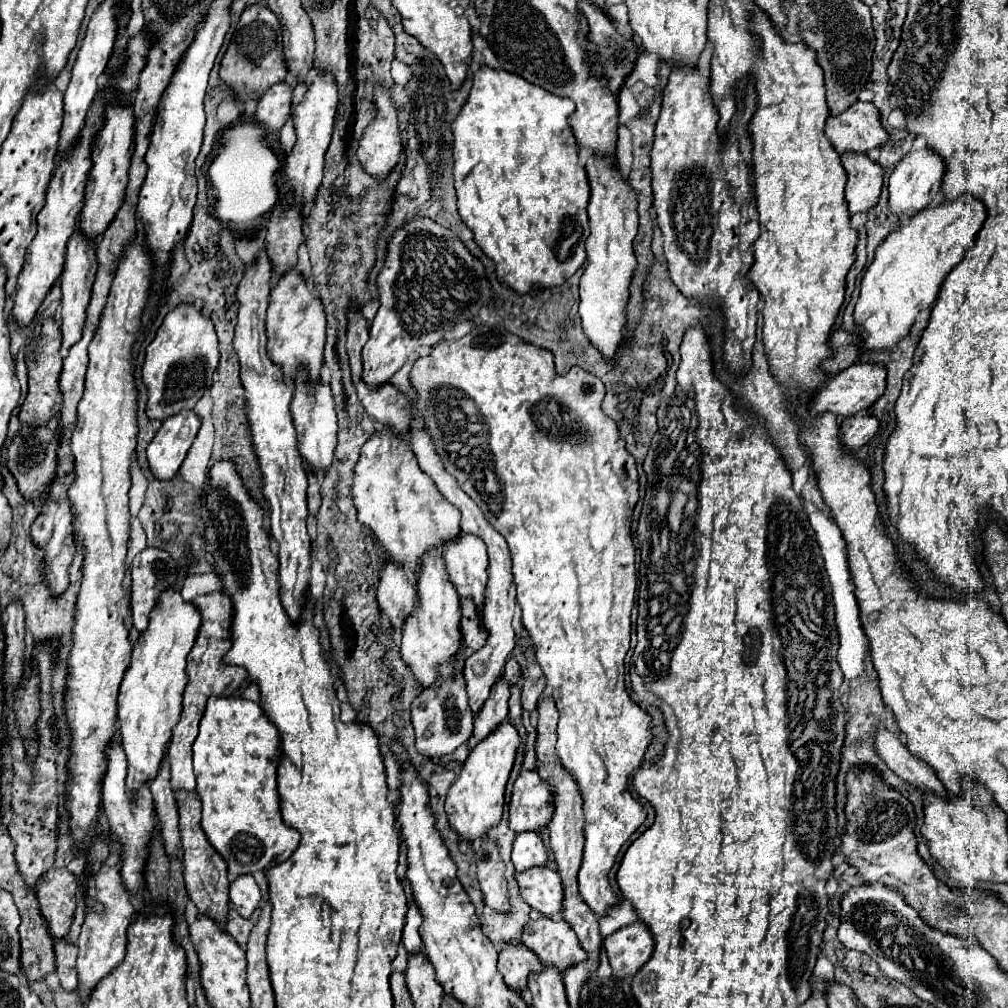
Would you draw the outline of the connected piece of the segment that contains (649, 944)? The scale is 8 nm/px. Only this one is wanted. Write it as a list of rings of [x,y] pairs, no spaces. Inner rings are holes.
[[[645,922],[623,926],[605,940],[609,962],[617,978],[633,976],[653,954],[653,934]]]

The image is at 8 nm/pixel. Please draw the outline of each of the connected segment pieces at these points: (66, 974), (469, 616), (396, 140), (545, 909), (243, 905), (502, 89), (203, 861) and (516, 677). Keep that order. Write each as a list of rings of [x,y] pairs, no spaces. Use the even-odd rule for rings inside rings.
[[[59,940],[55,944],[55,966],[57,966],[57,976],[59,976],[61,986],[69,992],[79,988],[75,960],[77,960],[77,946]]]
[[[461,598],[461,636],[463,644],[471,650],[479,650],[487,642],[487,630],[477,604],[471,598]]]
[[[375,86],[373,102],[375,102],[375,108],[377,108],[377,116],[363,130],[363,136],[359,140],[359,148],[357,148],[355,156],[361,162],[361,168],[369,176],[373,176],[377,182],[385,182],[385,178],[389,178],[391,170],[399,162],[399,154],[403,150],[403,142],[401,142],[401,132],[399,132],[399,126],[397,126],[397,108],[395,108],[391,92],[387,88],[383,88],[383,86]]]
[[[545,868],[517,874],[517,882],[525,902],[545,918],[555,918],[563,912],[563,882],[555,870]]]
[[[239,876],[231,884],[231,902],[235,904],[235,910],[241,918],[251,918],[251,914],[259,908],[261,892],[253,876]]]
[[[483,66],[473,76],[473,88],[457,122],[453,122],[453,158],[457,206],[471,228],[477,246],[493,260],[499,282],[517,294],[547,290],[565,284],[585,264],[585,240],[589,236],[589,182],[579,162],[579,148],[567,118],[575,110],[571,98],[561,98],[517,78]]]
[[[177,790],[177,804],[179,804],[179,834],[181,834],[181,850],[183,850],[183,864],[185,864],[185,884],[193,904],[199,908],[201,914],[213,918],[221,926],[225,924],[229,912],[229,880],[227,880],[227,864],[225,860],[213,850],[209,840],[201,830],[201,800],[195,790]]]
[[[509,658],[509,660],[507,660],[507,664],[505,664],[505,668],[503,668],[503,676],[505,676],[505,680],[507,680],[509,684],[517,684],[517,682],[521,680],[521,666],[517,664],[515,658]]]

